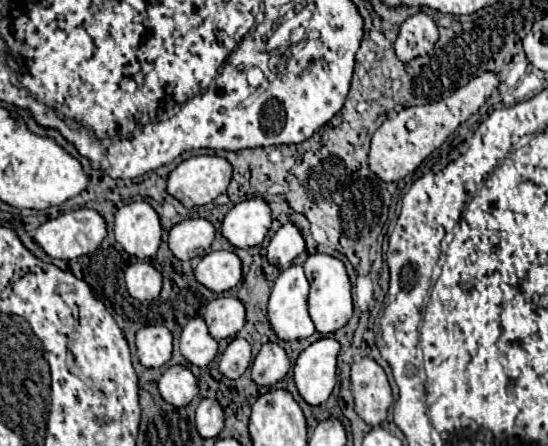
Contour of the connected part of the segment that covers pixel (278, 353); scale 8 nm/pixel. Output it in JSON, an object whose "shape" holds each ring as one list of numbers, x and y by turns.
{"shape":[[267,342,261,346,251,366,253,380,261,386,273,386,281,378,285,378,285,374,289,372,289,366,291,362,287,352,277,342]]}

